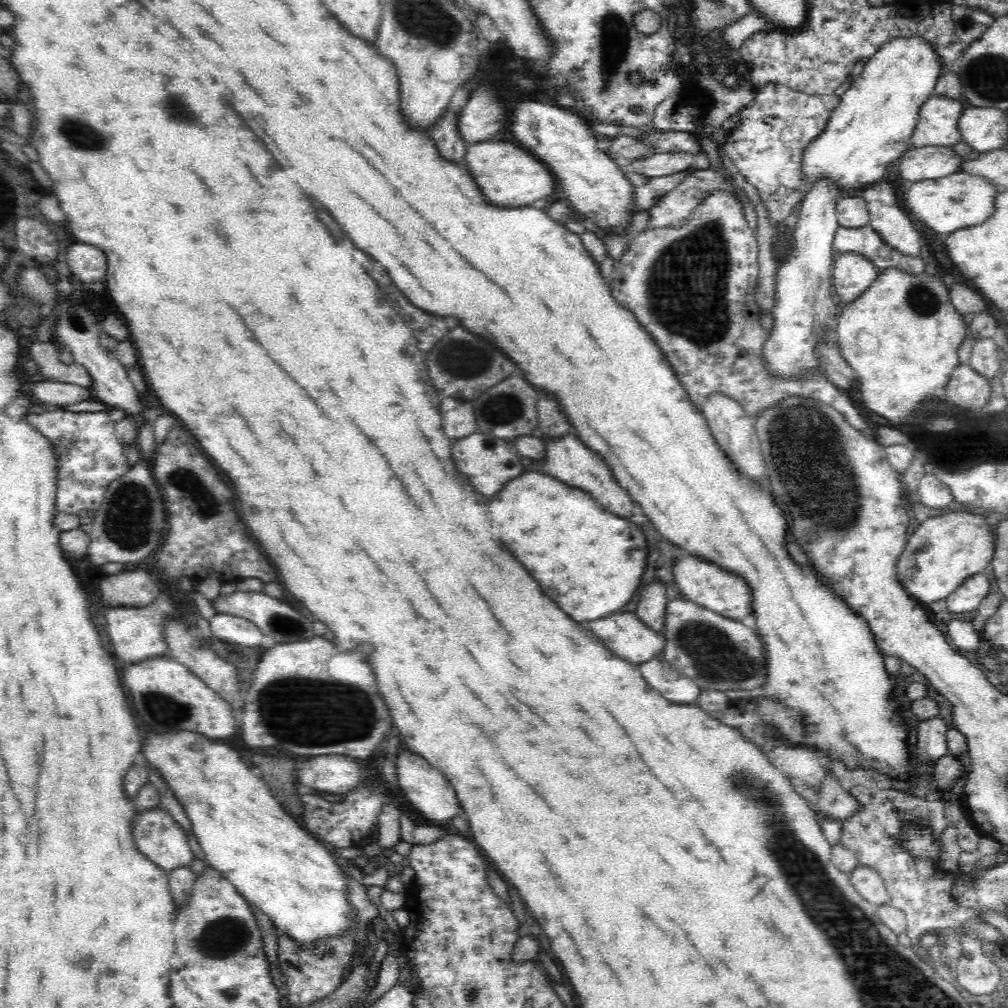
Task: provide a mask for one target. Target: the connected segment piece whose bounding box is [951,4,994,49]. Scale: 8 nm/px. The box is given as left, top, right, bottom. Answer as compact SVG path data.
M954 4L951 9L955 33L958 40L964 44L964 49L974 40L978 40L994 22L990 14L980 9Z

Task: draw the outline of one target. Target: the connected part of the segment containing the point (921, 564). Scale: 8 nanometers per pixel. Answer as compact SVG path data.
M949 509L949 513L929 517L913 534L896 562L898 582L919 602L936 602L953 593L967 578L989 572L994 556L994 524L998 518Z

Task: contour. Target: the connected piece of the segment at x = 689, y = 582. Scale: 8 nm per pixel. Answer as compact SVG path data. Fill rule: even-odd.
M686 556L686 558L676 560L671 574L674 574L673 579L681 598L695 602L708 610L713 610L736 621L742 621L753 614L751 590L749 586L746 586L745 580L740 580L734 574L720 570L713 562L708 562L704 558Z

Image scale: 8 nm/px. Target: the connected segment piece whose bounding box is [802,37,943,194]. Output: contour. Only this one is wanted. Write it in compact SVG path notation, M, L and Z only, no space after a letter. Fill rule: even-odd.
M922 37L891 38L865 62L865 67L854 79L848 90L841 96L838 106L832 111L826 128L804 148L802 173L812 186L816 181L830 179L840 185L842 190L849 189L855 194L866 186L882 180L888 168L912 147L911 136L918 122L920 106L928 100L943 73L942 61L934 45Z

